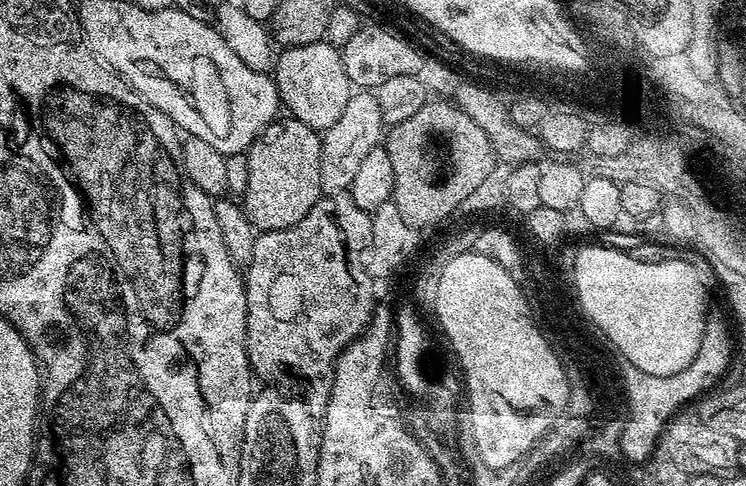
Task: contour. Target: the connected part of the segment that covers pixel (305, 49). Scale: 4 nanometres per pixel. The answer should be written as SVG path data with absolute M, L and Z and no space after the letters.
M321 42L283 49L276 57L274 79L281 105L287 115L306 126L323 130L334 126L346 102L354 91L348 82L346 66L340 57L341 49L335 44Z

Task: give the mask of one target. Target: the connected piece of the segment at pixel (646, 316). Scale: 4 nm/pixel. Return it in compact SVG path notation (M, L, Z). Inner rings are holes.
M592 244L576 252L573 266L576 293L584 296L584 315L635 368L646 374L665 376L678 374L678 370L686 370L686 366L694 362L694 354L698 354L702 342L704 322L710 312L704 284L694 265L684 260L635 260L616 248L599 248Z

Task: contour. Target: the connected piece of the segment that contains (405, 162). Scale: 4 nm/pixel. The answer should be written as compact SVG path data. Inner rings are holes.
M429 99L422 110L406 118L406 122L391 125L386 132L386 147L394 165L391 200L411 225L430 224L445 214L460 211L462 202L498 163L490 138L482 134L478 122L445 100Z

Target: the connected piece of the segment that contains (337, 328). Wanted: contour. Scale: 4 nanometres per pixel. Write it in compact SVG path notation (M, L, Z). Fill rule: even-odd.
M342 192L321 195L302 222L257 235L252 257L246 265L244 293L248 311L248 361L259 379L261 376L264 380L288 380L293 376L316 392L331 389L336 359L372 323L372 313L378 304L372 289L374 277L366 263L371 243L371 215L354 206L354 198Z

